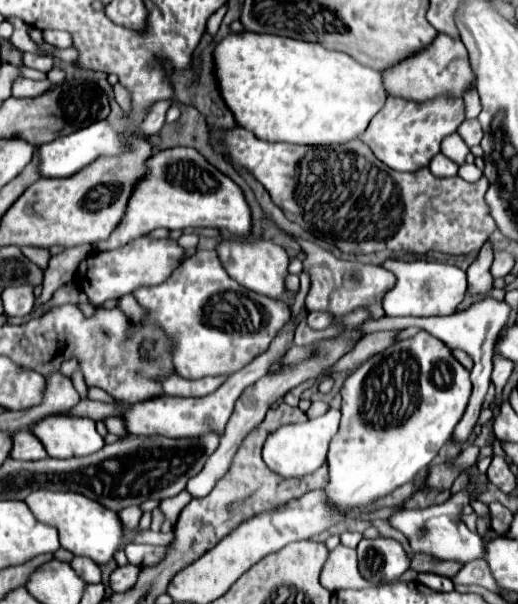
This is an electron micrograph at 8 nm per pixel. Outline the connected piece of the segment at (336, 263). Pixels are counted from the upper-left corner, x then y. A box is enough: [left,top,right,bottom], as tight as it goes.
[295,237,395,319]

